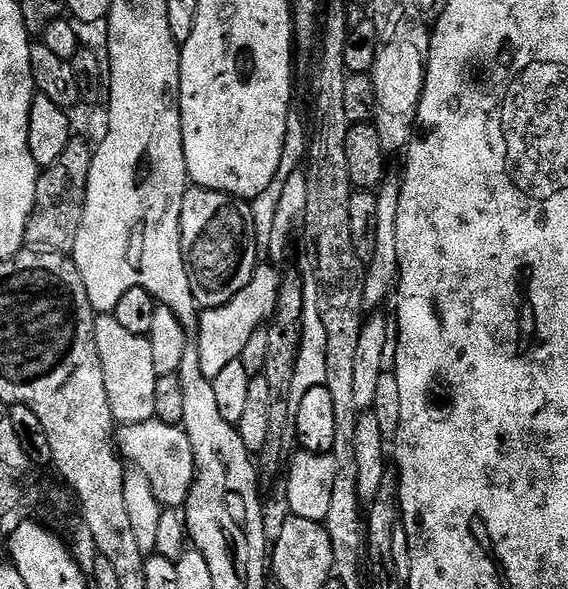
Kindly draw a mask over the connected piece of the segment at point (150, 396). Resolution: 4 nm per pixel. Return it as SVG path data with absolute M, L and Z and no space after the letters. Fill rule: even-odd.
M102 314L93 319L93 335L103 364L103 384L107 384L107 396L111 404L114 423L130 426L155 419L155 384L159 375L155 372L155 360L151 360L151 344L146 336L126 332L112 314Z

